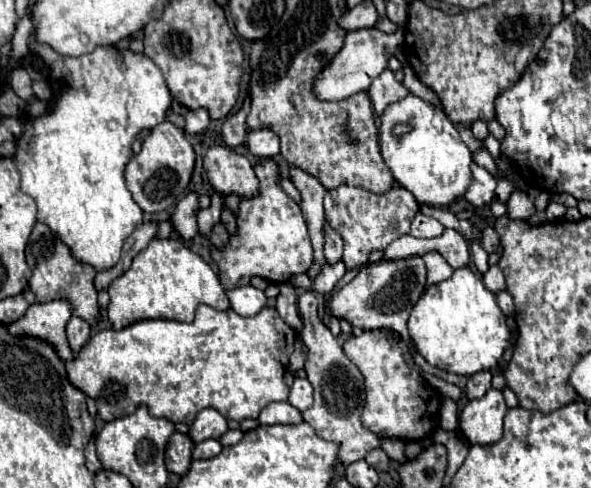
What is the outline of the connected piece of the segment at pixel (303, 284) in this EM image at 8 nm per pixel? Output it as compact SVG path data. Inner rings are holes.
M337 261L337 263L323 263L317 279L309 279L307 273L303 275L295 275L291 277L291 283L301 287L301 289L307 289L307 291L315 291L315 293L321 293L321 295L327 295L329 291L333 291L333 287L341 281L341 277L345 275L345 263L343 261Z

